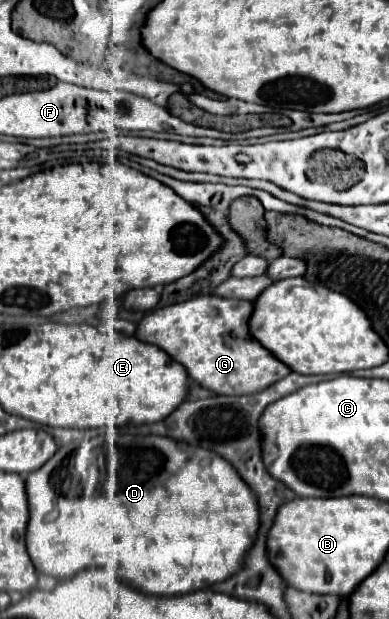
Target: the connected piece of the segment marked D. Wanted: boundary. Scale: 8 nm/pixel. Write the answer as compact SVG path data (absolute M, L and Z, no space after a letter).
M123 435L119 443L115 445L115 459L109 457L107 445L91 445L91 439L87 441L71 441L57 449L53 459L49 459L43 467L29 473L25 477L25 491L29 499L29 527L25 531L25 547L29 547L29 557L33 559L33 565L37 567L37 573L51 575L55 579L69 579L75 573L89 569L89 567L105 567L117 573L125 583L131 587L151 593L151 595L181 595L191 593L199 589L207 589L213 583L229 579L233 573L241 569L241 559L247 553L247 549L255 541L255 533L259 527L259 513L257 513L257 499L253 491L245 485L245 481L237 475L237 471L229 465L229 461L221 459L217 453L207 451L203 447L193 447L187 443L175 443L169 437L159 435Z

